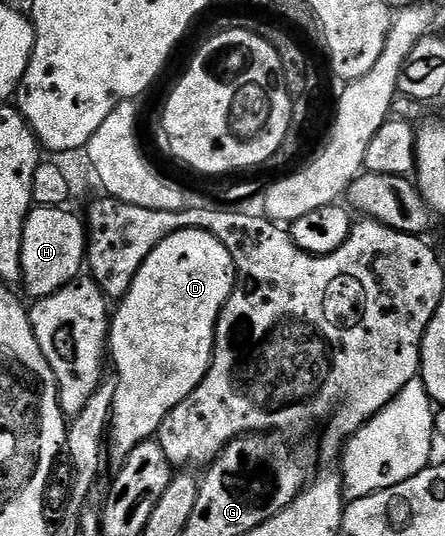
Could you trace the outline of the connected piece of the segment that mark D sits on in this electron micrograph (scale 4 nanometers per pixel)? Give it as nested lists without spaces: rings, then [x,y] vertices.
[[[177,230],[174,234],[168,234],[147,256],[147,260],[139,268],[131,288],[125,293],[124,298],[120,299],[118,306],[121,307],[115,310],[109,327],[107,350],[111,355],[111,366],[117,369],[117,386],[114,385],[112,387],[113,412],[111,425],[107,431],[108,461],[110,458],[114,464],[125,462],[127,456],[136,446],[150,441],[156,435],[157,429],[161,427],[170,410],[177,407],[183,400],[187,400],[187,396],[191,396],[191,392],[195,392],[195,388],[200,386],[202,380],[205,379],[206,374],[209,372],[209,367],[213,365],[213,337],[217,331],[217,321],[236,284],[237,265],[233,263],[231,252],[227,252],[227,248],[223,248],[223,244],[214,234],[208,234],[205,230]]]

